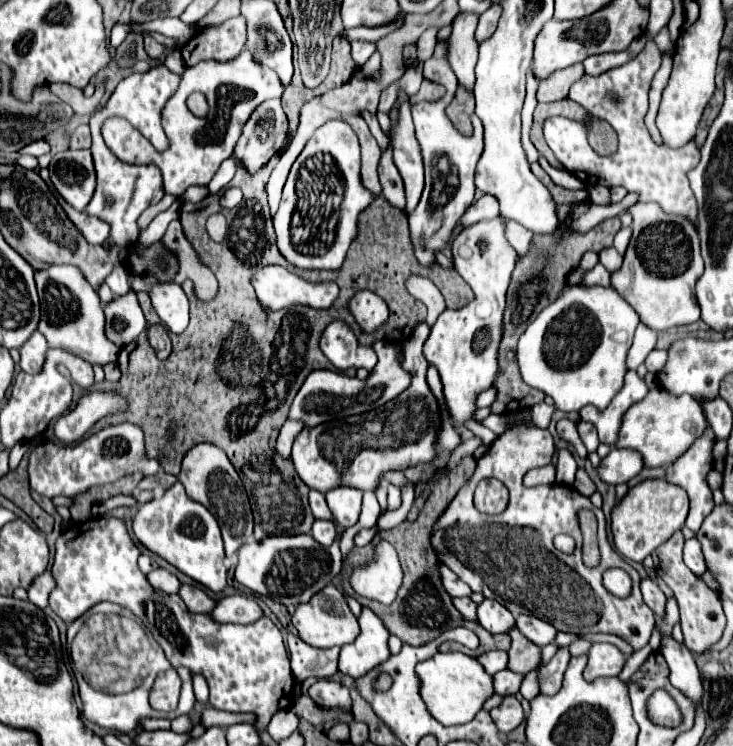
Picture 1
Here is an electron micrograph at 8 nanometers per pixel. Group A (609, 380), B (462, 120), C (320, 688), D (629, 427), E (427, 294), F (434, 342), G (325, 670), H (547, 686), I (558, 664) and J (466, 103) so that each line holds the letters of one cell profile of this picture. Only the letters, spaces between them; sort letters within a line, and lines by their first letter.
A
B J
C
D
E
F
G
H I

